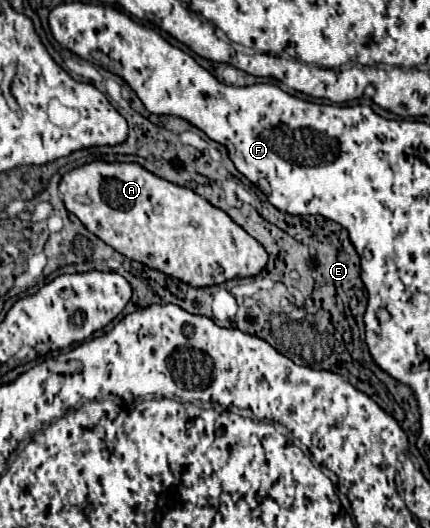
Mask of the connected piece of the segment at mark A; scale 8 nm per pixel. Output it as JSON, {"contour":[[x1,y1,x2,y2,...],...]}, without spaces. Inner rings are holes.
{"contour":[[94,161,72,169,60,181,60,195,70,213,74,213,90,233,124,257,144,263,154,271,162,271,190,287,212,287,238,277,256,277,268,263,266,249,236,225,222,209,212,207,194,191,164,181,136,163,104,163]]}

